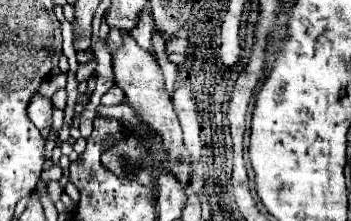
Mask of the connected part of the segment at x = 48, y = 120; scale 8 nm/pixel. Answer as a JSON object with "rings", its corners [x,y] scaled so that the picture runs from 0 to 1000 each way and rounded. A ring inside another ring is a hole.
{"rings":[[[97,425],[91,462],[80,462],[80,534],[108,588],[142,579],[148,570],[148,462],[114,425]]]}

